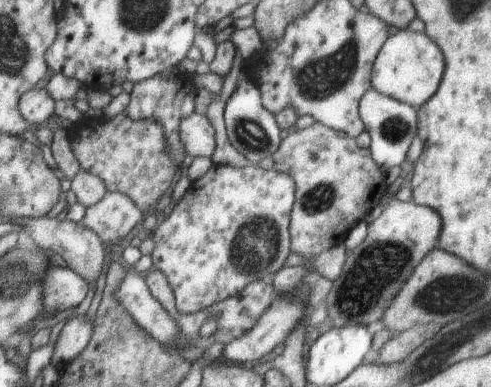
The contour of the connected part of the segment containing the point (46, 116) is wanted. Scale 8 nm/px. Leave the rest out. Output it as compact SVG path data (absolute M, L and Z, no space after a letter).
M30 89L20 97L18 104L21 117L30 128L46 126L55 116L56 101L47 93L46 89Z

